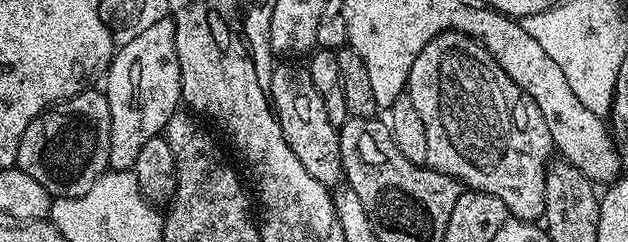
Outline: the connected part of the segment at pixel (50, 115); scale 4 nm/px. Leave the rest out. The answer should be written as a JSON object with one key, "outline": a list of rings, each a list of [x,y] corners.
{"outline":[[[85,88],[73,98],[65,98],[62,102],[56,102],[53,106],[47,106],[22,132],[22,140],[16,149],[16,166],[26,176],[38,180],[42,188],[55,198],[73,198],[82,196],[82,192],[90,189],[90,184],[98,180],[104,171],[108,169],[108,157],[110,156],[110,104],[108,103],[107,93],[100,94],[93,88]]]}

